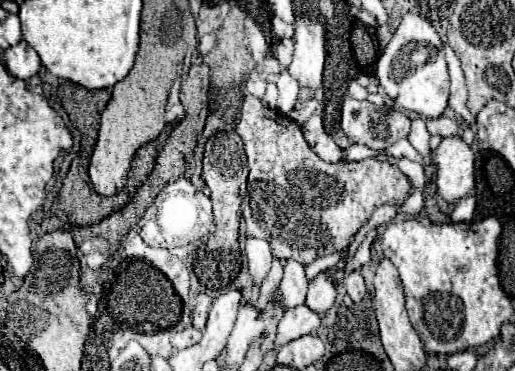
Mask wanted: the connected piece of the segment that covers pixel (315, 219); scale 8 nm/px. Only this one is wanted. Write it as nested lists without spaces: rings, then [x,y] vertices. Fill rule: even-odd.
[[[247,95],[241,105],[237,133],[243,139],[244,150],[249,159],[249,183],[243,201],[247,237],[261,237],[269,241],[271,253],[277,259],[295,259],[303,265],[309,265],[317,257],[343,251],[347,249],[359,227],[367,223],[367,219],[377,207],[385,203],[401,205],[411,193],[409,179],[395,165],[387,161],[361,159],[361,161],[325,163],[307,145],[297,123],[293,123],[277,109],[263,107],[261,101],[253,95]]]

